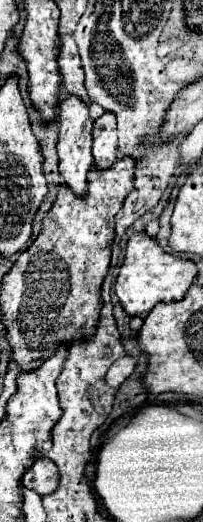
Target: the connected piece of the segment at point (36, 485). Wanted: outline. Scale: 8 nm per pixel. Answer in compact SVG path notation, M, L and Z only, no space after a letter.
M37 456L31 468L23 474L23 486L37 494L51 494L57 488L57 466L43 456Z

